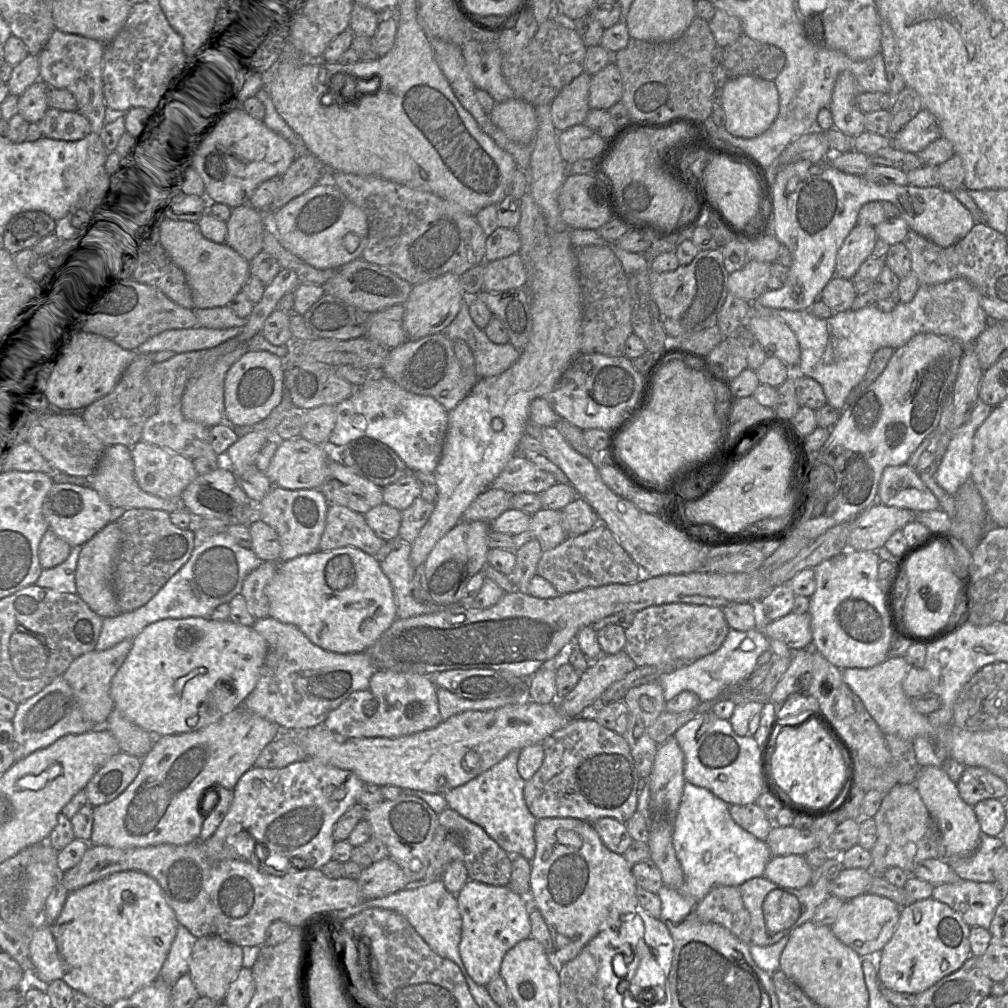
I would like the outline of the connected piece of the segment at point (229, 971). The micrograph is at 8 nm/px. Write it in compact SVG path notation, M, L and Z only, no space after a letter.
M219 936L198 938L190 958L189 974L200 997L209 997L219 1004L224 1003L230 984L243 968L243 949Z

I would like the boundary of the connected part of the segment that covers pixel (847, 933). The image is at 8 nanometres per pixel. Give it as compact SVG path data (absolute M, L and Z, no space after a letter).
M866 892L847 900L830 927L833 934L859 956L877 958L892 937L900 919L900 912L901 907L892 900Z

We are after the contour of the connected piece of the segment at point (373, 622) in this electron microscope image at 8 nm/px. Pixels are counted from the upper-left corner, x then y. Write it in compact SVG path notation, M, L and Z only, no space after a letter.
M349 546L337 548L328 552L318 550L314 553L301 555L286 562L279 563L275 575L265 587L265 594L269 601L268 617L283 623L295 625L313 644L325 651L338 654L364 653L382 636L385 631L390 628L392 623L397 618L397 608L393 589L389 579L383 573L380 563L373 556L363 552L358 548Z

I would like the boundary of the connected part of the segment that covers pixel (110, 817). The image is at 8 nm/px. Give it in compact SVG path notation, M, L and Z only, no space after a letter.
M240 706L203 729L156 737L153 748L142 758L139 773L132 783L113 801L93 807L92 835L88 843L126 849L198 841L205 818L202 812L204 799L215 795L216 787L234 790L241 776L254 767L261 751L281 735L282 730L279 725Z

